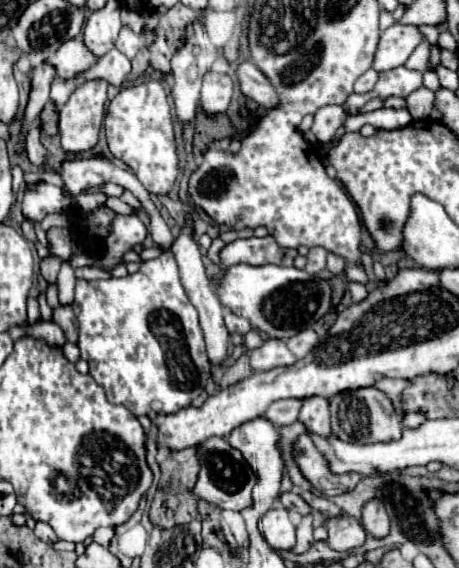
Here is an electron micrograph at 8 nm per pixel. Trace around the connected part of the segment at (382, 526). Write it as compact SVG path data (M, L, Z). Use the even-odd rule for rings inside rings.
M369 501L365 507L363 507L363 517L361 517L361 523L365 527L365 531L369 535L373 535L375 539L383 539L389 535L389 517L383 509L383 503L381 501Z

